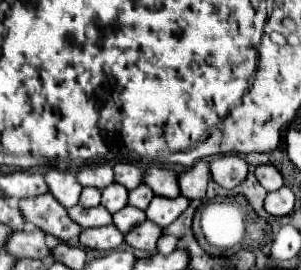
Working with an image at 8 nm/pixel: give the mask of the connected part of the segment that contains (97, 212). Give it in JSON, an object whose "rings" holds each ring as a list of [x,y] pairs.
{"rings":[[[75,205],[73,209],[69,209],[69,217],[79,223],[83,229],[85,227],[103,227],[103,225],[111,225],[111,213],[107,209],[103,209],[103,205],[93,207],[93,209],[85,209],[81,205]]]}

